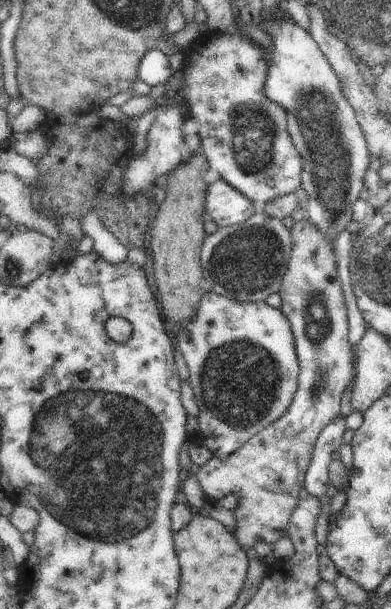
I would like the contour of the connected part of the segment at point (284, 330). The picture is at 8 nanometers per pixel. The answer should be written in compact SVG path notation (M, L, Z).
M208 290L199 307L198 317L186 322L177 335L180 348L191 369L191 384L201 409L199 428L192 443L206 446L219 458L230 457L253 437L287 415L299 393L301 363L290 318L267 301L243 302Z

